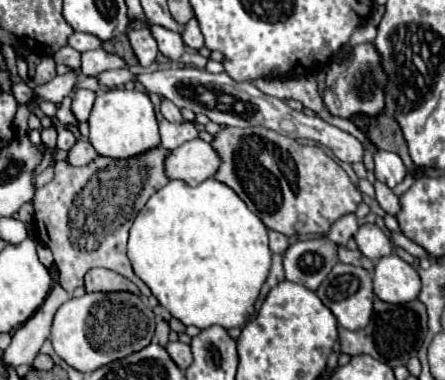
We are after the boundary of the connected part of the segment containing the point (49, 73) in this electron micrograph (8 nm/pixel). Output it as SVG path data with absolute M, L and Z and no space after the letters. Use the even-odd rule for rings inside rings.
M44 57L36 67L36 75L32 77L34 85L44 85L48 79L54 79L54 77L56 77L56 63L52 57Z

